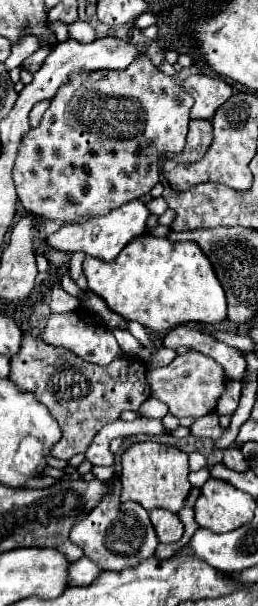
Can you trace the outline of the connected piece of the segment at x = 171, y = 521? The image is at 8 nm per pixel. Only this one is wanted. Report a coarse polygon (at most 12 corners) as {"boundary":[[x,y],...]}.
{"boundary":[[152,509],[150,521],[160,543],[176,543],[184,533],[178,515]]}

